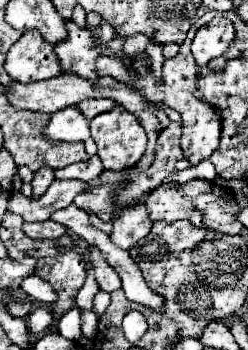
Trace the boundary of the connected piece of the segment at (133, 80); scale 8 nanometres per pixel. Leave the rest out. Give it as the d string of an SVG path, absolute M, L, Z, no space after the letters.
M192 26L190 32L188 32L188 40L180 46L178 56L164 62L164 68L162 68L164 84L156 84L152 72L146 74L146 76L138 76L134 72L130 74L128 66L116 56L98 56L98 60L96 60L96 70L98 70L100 76L112 76L120 82L130 82L150 102L154 102L154 104L164 102L166 106L174 108L182 116L182 150L184 150L184 156L188 158L190 166L196 166L202 160L208 160L212 156L212 152L218 148L218 142L220 142L220 124L218 124L218 116L214 116L214 108L206 108L206 104L200 104L200 100L194 100L194 76L198 74L198 64L194 62L194 56L190 52L190 44L192 44L196 30L198 28Z

